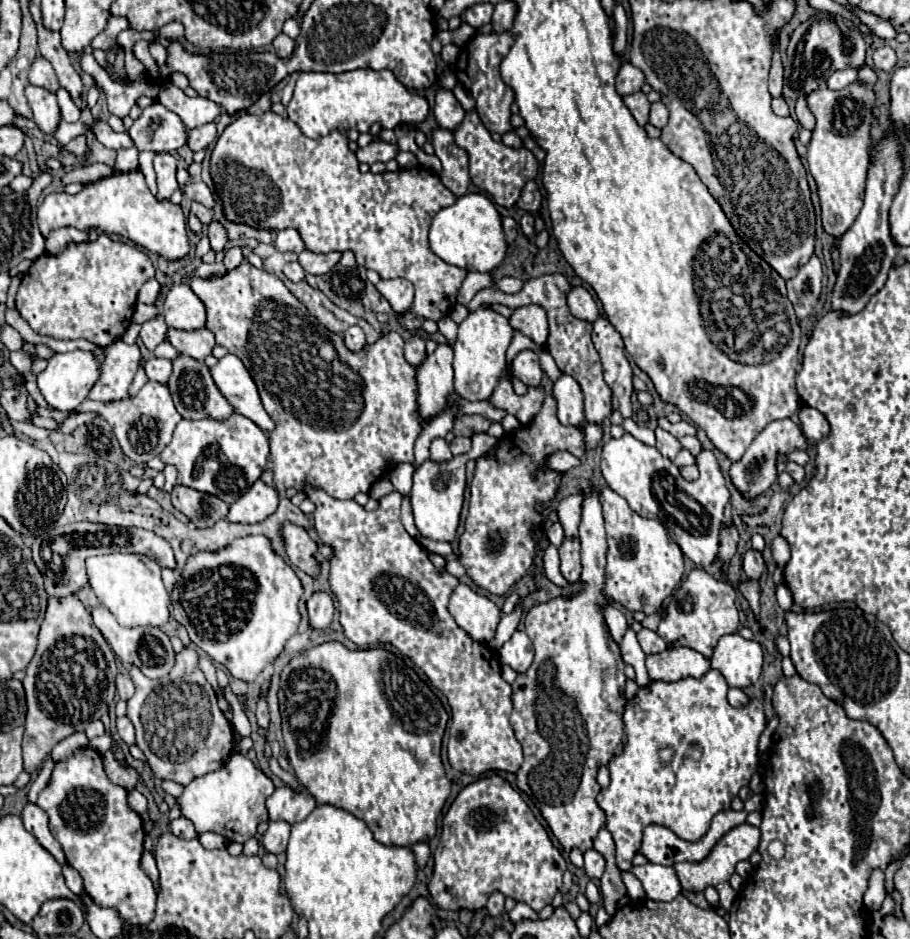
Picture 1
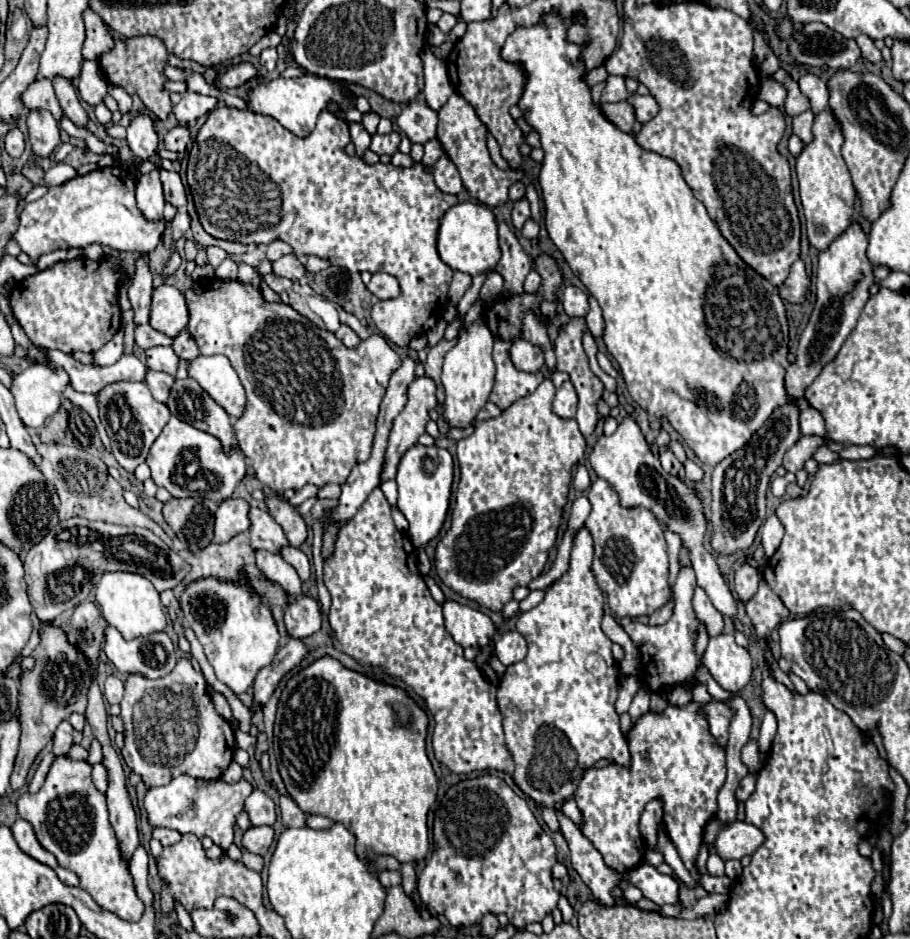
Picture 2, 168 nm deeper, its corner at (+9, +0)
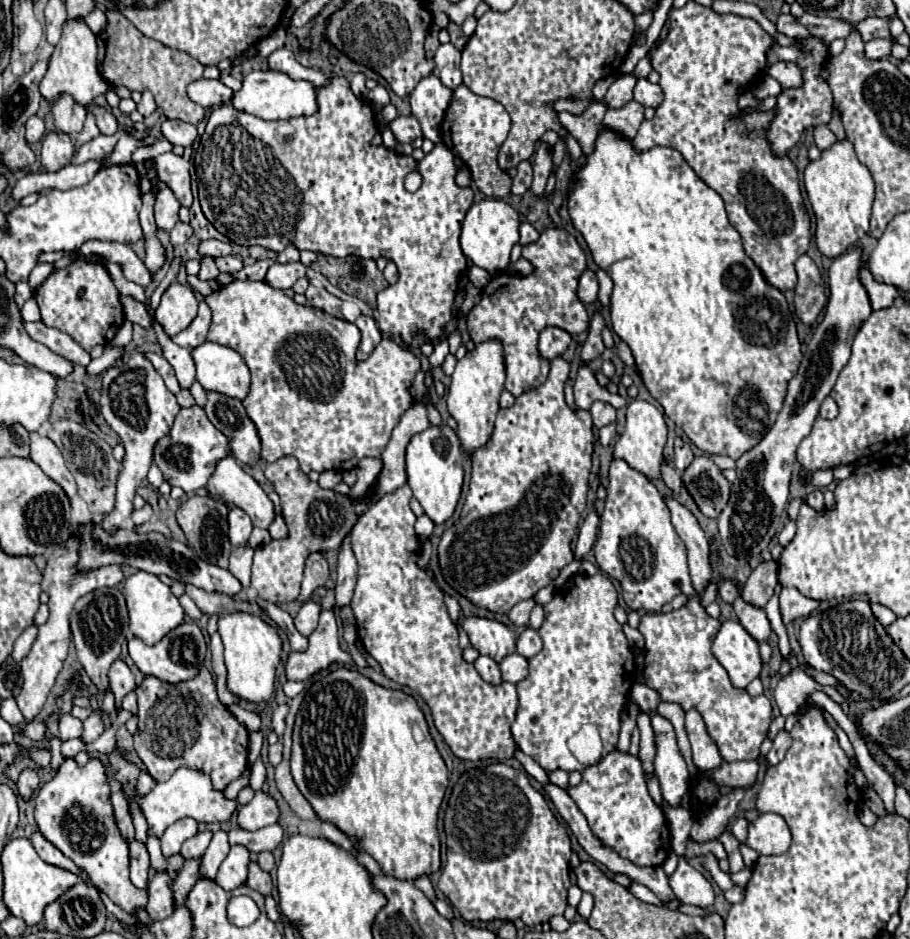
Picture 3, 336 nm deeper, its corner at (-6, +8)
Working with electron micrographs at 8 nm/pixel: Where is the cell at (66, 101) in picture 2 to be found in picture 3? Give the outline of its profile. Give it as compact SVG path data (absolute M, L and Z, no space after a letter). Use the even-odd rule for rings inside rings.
M91 104L87 110L93 112L101 134L115 134L117 132L117 120L115 120L115 116L111 112L107 112L105 108L101 108L97 104Z

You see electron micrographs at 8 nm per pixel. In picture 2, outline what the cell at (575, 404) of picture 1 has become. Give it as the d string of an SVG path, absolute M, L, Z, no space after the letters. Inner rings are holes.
M564 382L554 398L554 412L562 418L574 418L576 416L576 406L578 406L578 396L572 386L572 382Z

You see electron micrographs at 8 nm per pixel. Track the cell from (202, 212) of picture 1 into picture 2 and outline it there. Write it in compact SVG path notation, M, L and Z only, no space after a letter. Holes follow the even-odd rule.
M180 210L180 212L174 216L170 228L172 228L172 238L174 238L174 240L180 240L180 238L188 232L188 228L190 228L190 216L186 214L186 210Z

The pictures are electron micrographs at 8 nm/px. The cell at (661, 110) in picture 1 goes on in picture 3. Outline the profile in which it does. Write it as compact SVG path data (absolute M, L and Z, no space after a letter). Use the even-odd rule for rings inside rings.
M639 78L637 86L633 90L635 100L643 106L651 106L651 108L659 108L663 102L663 90L659 84L651 84L647 78Z

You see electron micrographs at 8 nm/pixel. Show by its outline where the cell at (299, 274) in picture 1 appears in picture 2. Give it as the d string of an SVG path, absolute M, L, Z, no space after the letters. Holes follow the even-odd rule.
M266 274L266 276L264 276L264 282L266 282L274 292L278 292L278 294L292 288L292 282L290 282L288 278L278 278L278 276L274 276L274 274Z

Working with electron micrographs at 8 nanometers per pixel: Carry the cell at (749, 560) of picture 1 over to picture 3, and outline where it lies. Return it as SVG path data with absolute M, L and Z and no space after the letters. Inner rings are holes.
M769 560L769 562L761 562L747 578L745 586L743 586L743 600L747 600L749 604L757 606L757 608L765 608L765 604L769 602L769 598L775 592L775 586L779 584L777 580L777 562Z

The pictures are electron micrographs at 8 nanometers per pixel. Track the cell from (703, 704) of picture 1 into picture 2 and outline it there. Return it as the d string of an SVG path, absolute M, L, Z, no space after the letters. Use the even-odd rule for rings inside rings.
M690 702L686 708L676 708L668 704L668 708L662 714L648 712L638 718L638 722L632 726L628 734L628 744L630 744L630 754L632 762L630 768L620 768L618 764L608 764L606 768L588 768L580 780L580 784L574 790L574 800L582 812L582 824L578 826L580 832L592 842L592 846L602 854L604 862L618 870L634 870L636 866L642 864L644 860L644 840L638 830L640 814L642 808L654 800L662 798L664 800L664 826L674 842L684 866L688 868L690 876L700 884L700 870L696 870L696 854L700 852L702 844L702 834L706 824L716 816L718 812L718 790L726 782L726 748L716 746L714 738L708 732L708 722L702 714L698 714L700 704Z

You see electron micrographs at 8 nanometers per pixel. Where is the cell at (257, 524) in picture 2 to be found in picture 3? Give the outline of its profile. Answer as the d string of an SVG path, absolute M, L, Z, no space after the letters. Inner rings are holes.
M227 456L223 462L219 462L207 490L209 494L219 496L229 504L243 508L257 528L267 530L277 516L269 496L247 472L243 472L233 456Z

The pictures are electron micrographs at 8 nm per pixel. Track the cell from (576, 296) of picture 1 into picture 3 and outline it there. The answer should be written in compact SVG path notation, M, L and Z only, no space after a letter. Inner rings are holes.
M585 270L579 278L579 290L577 290L579 300L583 304L595 304L597 302L597 290L599 290L599 284L597 284L595 272Z

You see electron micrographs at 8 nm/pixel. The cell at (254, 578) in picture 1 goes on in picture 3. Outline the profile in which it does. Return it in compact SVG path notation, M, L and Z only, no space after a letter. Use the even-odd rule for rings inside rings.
M231 612L219 614L219 636L225 646L225 666L227 666L227 688L241 700L261 702L273 696L275 668L281 662L283 640L277 628L265 622L257 614Z

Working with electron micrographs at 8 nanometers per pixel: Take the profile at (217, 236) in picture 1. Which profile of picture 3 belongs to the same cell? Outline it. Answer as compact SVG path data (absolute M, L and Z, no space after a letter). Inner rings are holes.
M219 256L219 258L215 258L215 264L221 272L231 272L231 274L235 274L243 268L243 262L235 256Z

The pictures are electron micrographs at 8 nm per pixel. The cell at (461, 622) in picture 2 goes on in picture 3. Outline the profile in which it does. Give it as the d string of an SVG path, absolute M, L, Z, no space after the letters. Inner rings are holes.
M467 616L463 628L469 636L471 646L475 646L481 654L491 656L495 662L501 662L505 656L516 650L517 636L503 622L479 616Z

